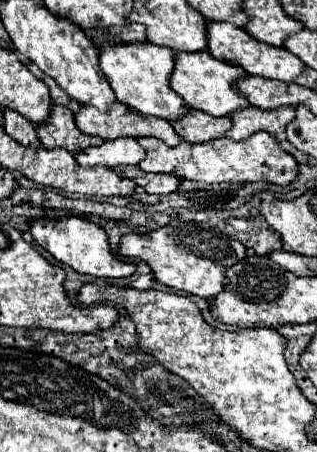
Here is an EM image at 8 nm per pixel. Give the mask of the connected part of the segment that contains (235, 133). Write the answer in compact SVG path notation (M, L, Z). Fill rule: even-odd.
M281 107L273 111L265 109L243 109L243 113L233 113L231 121L233 127L229 129L227 137L233 141L243 141L251 137L257 131L265 131L273 137L283 137L285 127L295 119L295 109L293 107Z

